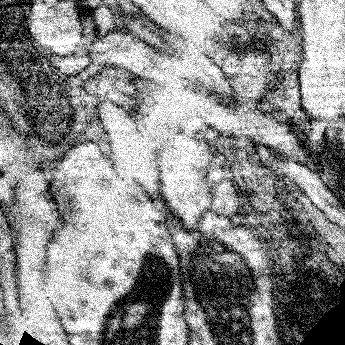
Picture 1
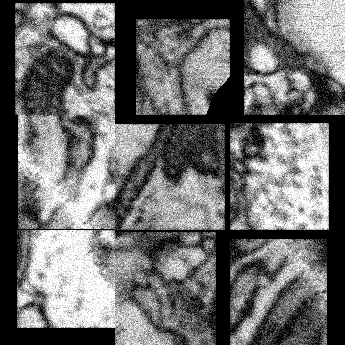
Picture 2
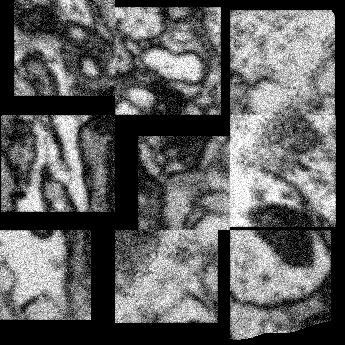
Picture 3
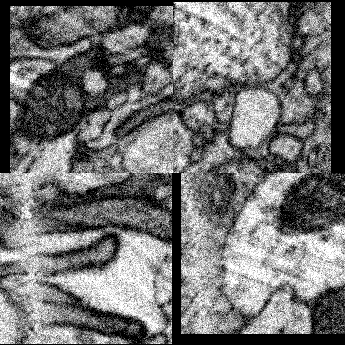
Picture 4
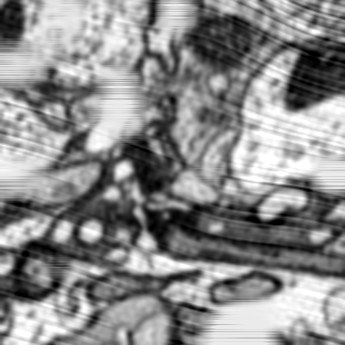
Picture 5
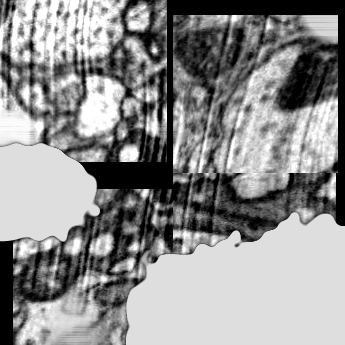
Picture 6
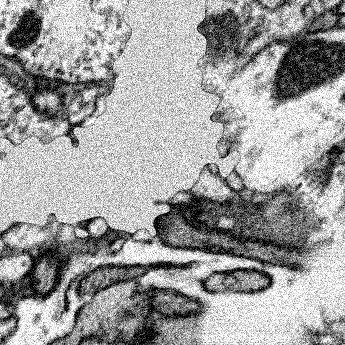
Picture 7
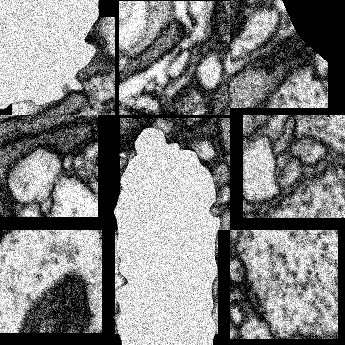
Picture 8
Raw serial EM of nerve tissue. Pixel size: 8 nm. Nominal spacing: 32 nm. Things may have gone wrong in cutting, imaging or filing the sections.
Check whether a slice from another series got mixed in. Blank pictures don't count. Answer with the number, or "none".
1

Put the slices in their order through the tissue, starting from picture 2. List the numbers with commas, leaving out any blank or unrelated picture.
2, 3, 7, 5, 6, 8, 4

